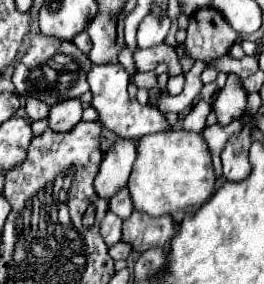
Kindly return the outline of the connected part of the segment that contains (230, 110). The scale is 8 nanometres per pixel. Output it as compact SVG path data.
M229 74L227 84L221 88L221 92L215 98L213 112L217 114L217 124L227 126L233 120L241 118L247 106L247 92L239 84L239 76Z

